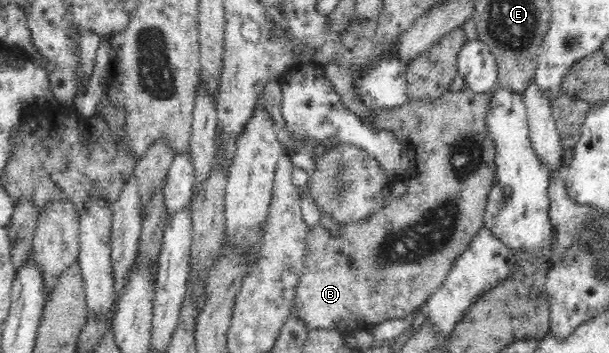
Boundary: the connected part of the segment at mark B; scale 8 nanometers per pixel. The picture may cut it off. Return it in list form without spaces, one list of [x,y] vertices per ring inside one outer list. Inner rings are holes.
[[[329,63],[323,66],[325,75],[335,90],[341,95],[343,104],[351,109],[355,114],[359,115],[364,121],[372,123],[374,128],[382,128],[386,131],[393,131],[397,140],[406,147],[412,156],[412,169],[405,178],[408,185],[407,194],[401,196],[401,198],[390,198],[385,206],[379,209],[371,218],[363,220],[363,222],[354,222],[347,225],[347,230],[343,230],[339,236],[330,236],[332,233],[328,232],[321,223],[317,224],[317,228],[311,228],[307,234],[307,247],[306,247],[306,259],[303,267],[303,274],[300,276],[294,305],[296,308],[296,314],[302,322],[305,322],[307,328],[310,329],[333,329],[339,330],[339,332],[347,332],[353,328],[359,328],[362,331],[371,331],[375,325],[379,325],[385,321],[391,319],[403,319],[411,312],[417,310],[417,308],[425,307],[429,297],[443,284],[444,278],[447,276],[448,270],[453,266],[454,260],[463,254],[463,250],[469,248],[473,236],[479,232],[484,225],[484,214],[487,204],[487,196],[489,196],[489,189],[492,188],[493,182],[495,182],[495,145],[492,141],[492,136],[487,132],[487,123],[485,113],[488,111],[488,104],[490,103],[490,92],[475,94],[467,88],[463,88],[459,91],[447,91],[442,94],[437,100],[434,101],[417,101],[415,99],[407,99],[405,104],[400,107],[389,107],[385,109],[369,109],[365,107],[365,104],[361,102],[357,91],[354,89],[353,73],[350,67],[345,65]]]

